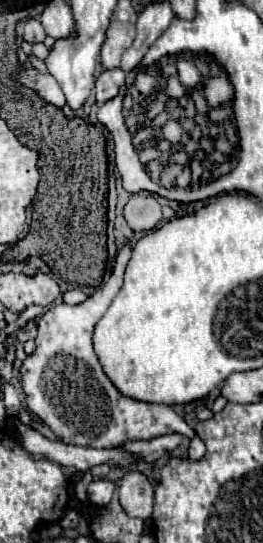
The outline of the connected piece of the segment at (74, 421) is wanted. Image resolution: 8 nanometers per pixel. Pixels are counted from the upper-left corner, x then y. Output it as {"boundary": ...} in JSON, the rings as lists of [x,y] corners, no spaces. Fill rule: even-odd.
{"boundary":[[[133,244],[119,248],[113,274],[91,296],[87,296],[85,302],[77,306],[57,304],[37,318],[37,348],[21,364],[21,384],[27,408],[37,414],[65,444],[115,448],[133,440],[151,440],[175,432],[187,436],[193,432],[171,406],[147,404],[119,394],[119,390],[105,376],[97,354],[93,352],[93,328],[123,286],[123,272],[131,252]]]}

